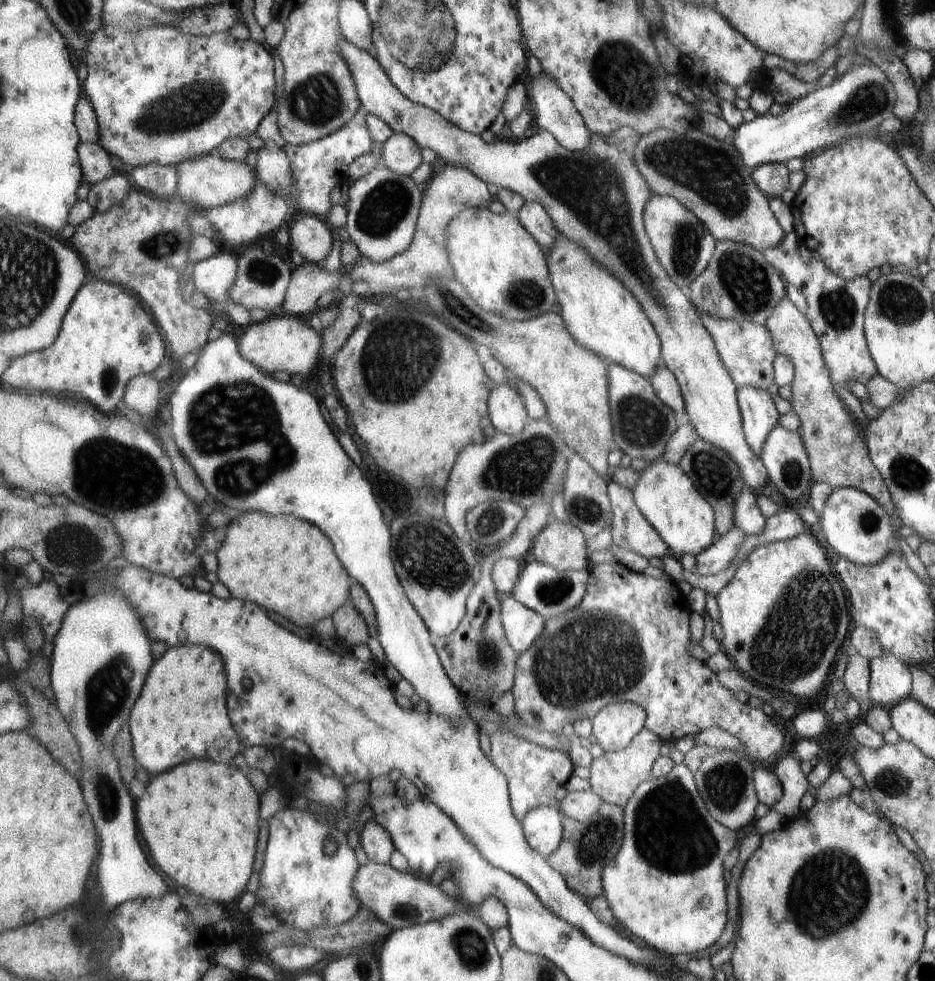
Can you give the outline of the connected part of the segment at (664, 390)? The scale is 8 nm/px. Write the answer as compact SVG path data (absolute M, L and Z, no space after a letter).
M664 364L660 366L658 373L654 373L650 379L660 398L677 412L682 422L685 422L687 419L687 404L676 374Z

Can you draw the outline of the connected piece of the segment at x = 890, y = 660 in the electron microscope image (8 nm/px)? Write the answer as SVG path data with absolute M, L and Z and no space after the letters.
M884 654L869 661L869 698L875 705L890 708L910 696L911 671L900 659Z

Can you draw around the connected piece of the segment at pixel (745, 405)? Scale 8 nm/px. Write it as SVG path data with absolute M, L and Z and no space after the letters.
M746 385L737 387L737 394L744 434L751 449L758 456L763 453L768 433L778 423L780 416L767 390Z

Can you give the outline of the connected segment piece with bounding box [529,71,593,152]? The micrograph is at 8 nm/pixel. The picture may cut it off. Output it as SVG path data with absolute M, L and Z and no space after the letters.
M543 71L537 81L529 82L530 98L534 100L538 117L540 116L538 126L542 131L550 130L568 150L587 151L593 145L593 132L572 97L555 80L554 76Z

